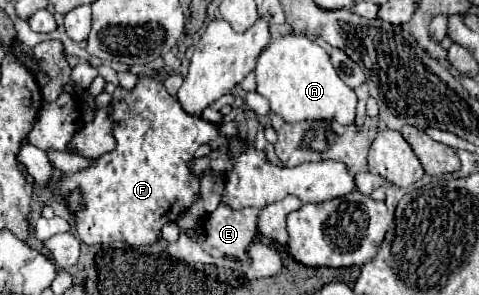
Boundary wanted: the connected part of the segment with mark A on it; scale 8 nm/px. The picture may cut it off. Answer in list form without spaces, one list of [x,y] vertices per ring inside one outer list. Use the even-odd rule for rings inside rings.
[[[303,33],[273,39],[257,59],[255,77],[257,93],[263,95],[271,109],[287,123],[305,119],[337,119],[341,125],[349,125],[355,121],[355,91],[339,79],[325,49]]]

